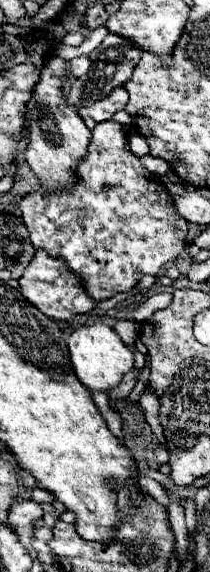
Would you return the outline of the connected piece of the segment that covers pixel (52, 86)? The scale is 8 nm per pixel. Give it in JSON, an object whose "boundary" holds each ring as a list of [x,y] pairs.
{"boundary":[[[51,57],[25,107],[25,125],[27,125],[25,161],[39,177],[41,185],[47,189],[65,187],[75,179],[77,161],[85,157],[85,151],[91,139],[91,131],[83,123],[81,115],[65,99],[63,85],[67,83],[67,79],[69,79],[67,61],[61,57]]]}

